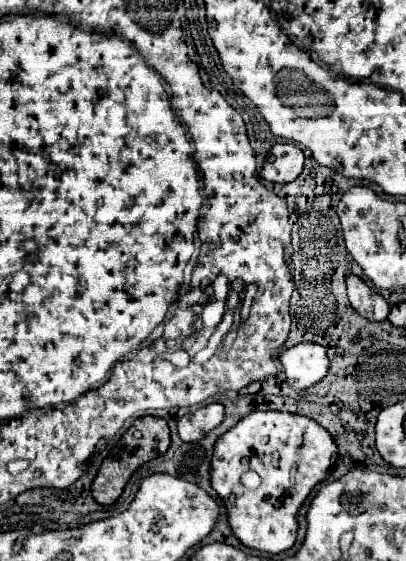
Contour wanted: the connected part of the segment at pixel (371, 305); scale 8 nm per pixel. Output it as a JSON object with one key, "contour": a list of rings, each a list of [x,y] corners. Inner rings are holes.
{"contour":[[[348,273],[346,275],[346,287],[348,287],[348,299],[350,305],[368,321],[384,321],[388,317],[390,305],[388,301],[376,293],[372,287],[368,287],[358,275]]]}

